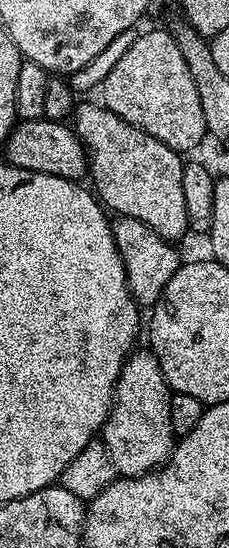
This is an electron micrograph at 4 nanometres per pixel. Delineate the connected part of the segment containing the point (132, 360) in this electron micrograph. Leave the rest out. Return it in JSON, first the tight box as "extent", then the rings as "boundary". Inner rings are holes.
{"extent":[102,349,174,478],"boundary":[[[133,349],[124,367],[120,370],[120,379],[116,382],[116,392],[112,410],[104,422],[102,441],[113,460],[117,475],[126,478],[141,478],[152,470],[159,470],[172,456],[174,435],[170,428],[170,400],[173,391],[169,390],[158,368],[158,360],[151,349]]]}

